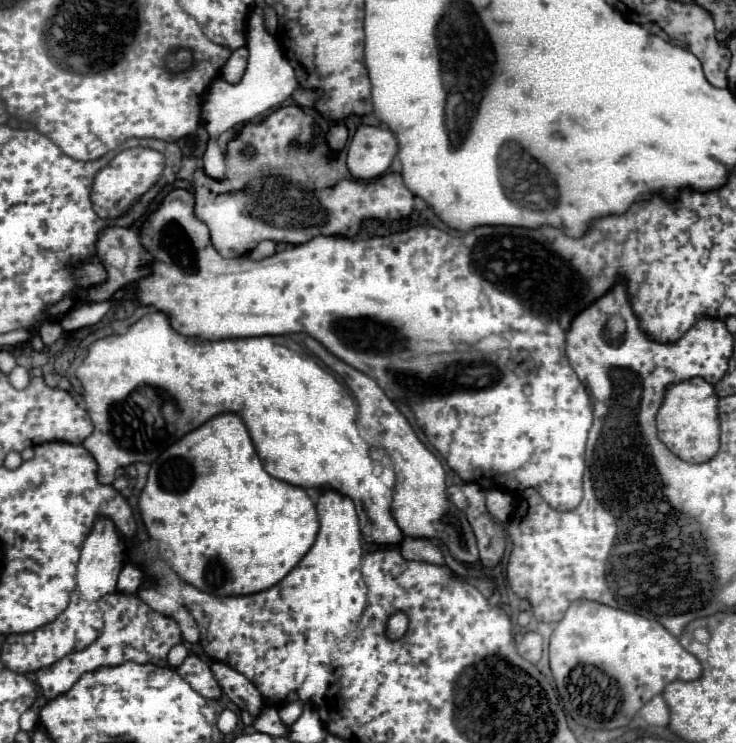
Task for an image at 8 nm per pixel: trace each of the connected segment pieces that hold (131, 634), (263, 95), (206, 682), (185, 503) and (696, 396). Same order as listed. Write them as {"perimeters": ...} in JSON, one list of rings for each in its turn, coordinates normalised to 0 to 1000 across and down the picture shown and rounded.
{"perimeters":[[[[168,797],[144,799],[144,802],[139,802],[133,808],[133,816],[136,816],[136,821],[141,826],[141,851],[136,853],[136,859],[125,869],[120,869],[117,875],[92,880],[90,886],[79,888],[76,894],[49,904],[49,921],[52,921],[52,926],[54,926],[54,931],[60,934],[63,942],[73,942],[73,939],[84,937],[87,931],[92,931],[111,913],[111,907],[130,904],[130,902],[144,899],[144,896],[163,896],[163,894],[177,891],[177,888],[182,888],[188,894],[228,896],[228,891],[226,891],[228,875],[239,864],[245,864],[242,843],[239,843],[239,837],[234,832],[226,834],[228,837],[228,851],[223,848],[226,843],[217,843],[217,845],[212,845],[212,859],[201,861],[198,848],[204,843],[201,840],[204,829],[196,829],[196,826],[201,826],[201,818],[185,799],[168,799]]],[[[348,11],[342,16],[342,22],[337,24],[334,65],[337,65],[340,75],[337,75],[337,92],[334,92],[334,100],[329,102],[329,108],[323,113],[310,113],[307,108],[293,105],[285,113],[285,121],[283,121],[280,137],[277,137],[277,148],[274,148],[277,162],[280,162],[280,175],[285,180],[285,191],[283,191],[283,202],[280,202],[283,207],[277,207],[277,229],[280,229],[280,234],[285,234],[288,240],[296,240],[296,242],[304,240],[304,229],[307,229],[303,203],[298,195],[293,195],[296,183],[307,175],[323,172],[323,167],[334,167],[334,164],[345,162],[348,156],[356,156],[364,148],[378,145],[405,118],[399,93],[391,83],[391,78],[386,75],[382,61],[372,48],[367,48],[359,40],[359,22],[356,22],[353,11]]],[[[258,879],[254,887],[242,896],[242,907],[258,923],[264,923],[264,929],[269,929],[269,934],[274,934],[277,939],[283,939],[283,942],[299,939],[299,923],[285,904],[284,892],[281,894],[269,882]]],[[[323,557],[291,560],[226,603],[204,627],[188,684],[204,724],[228,762],[250,783],[291,802],[334,802],[364,794],[413,751],[432,719],[427,676],[413,657],[380,649],[359,633]]],[[[940,509],[932,514],[910,517],[902,528],[902,541],[891,560],[894,590],[916,608],[921,616],[938,624],[962,622],[976,608],[976,536],[970,520],[954,509]]]]}

